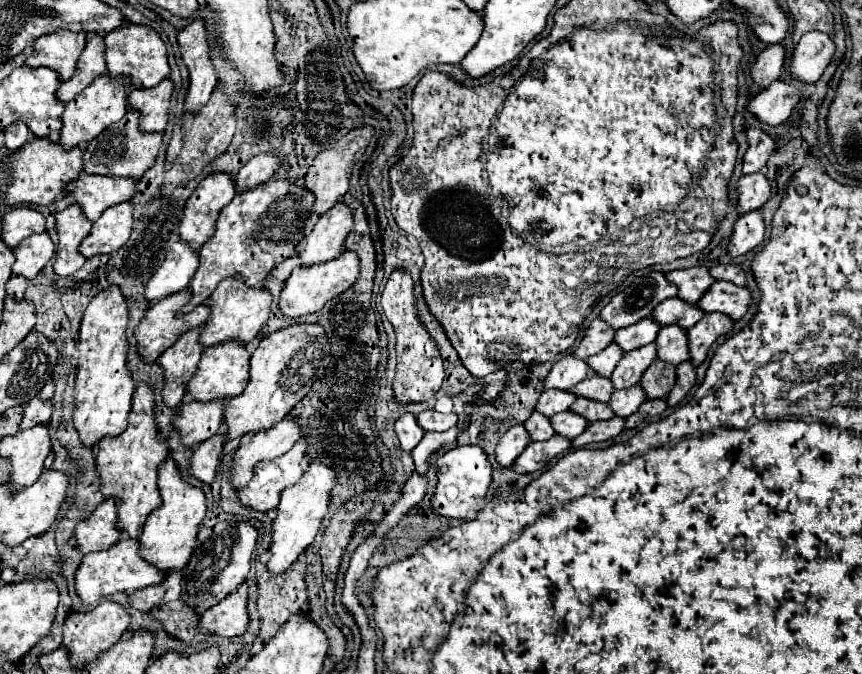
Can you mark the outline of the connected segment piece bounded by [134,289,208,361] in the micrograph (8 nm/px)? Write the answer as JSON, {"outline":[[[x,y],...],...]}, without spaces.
{"outline":[[[184,289],[184,293],[174,293],[172,297],[166,297],[164,301],[158,301],[156,305],[152,305],[148,309],[146,317],[134,331],[134,335],[138,339],[138,351],[144,357],[144,361],[156,361],[160,357],[160,353],[166,351],[170,345],[174,345],[182,333],[186,333],[192,327],[202,325],[208,319],[208,305],[200,305],[190,313],[178,315],[178,311],[190,301],[190,297],[192,297],[192,293],[188,293],[188,289]]]}

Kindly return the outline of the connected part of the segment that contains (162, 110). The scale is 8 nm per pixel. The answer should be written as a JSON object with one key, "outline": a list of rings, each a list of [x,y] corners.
{"outline":[[[164,79],[160,85],[152,87],[152,89],[134,89],[128,95],[128,107],[138,109],[142,113],[140,129],[144,129],[144,131],[164,131],[166,129],[166,125],[168,125],[168,107],[170,107],[172,93],[174,93],[174,83],[170,79]]]}

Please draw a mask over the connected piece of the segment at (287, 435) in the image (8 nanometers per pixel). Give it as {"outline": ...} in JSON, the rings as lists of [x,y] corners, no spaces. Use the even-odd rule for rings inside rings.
{"outline":[[[284,417],[284,421],[276,423],[272,429],[264,429],[264,433],[256,433],[250,439],[244,439],[238,451],[234,453],[232,463],[232,485],[242,489],[248,485],[254,473],[254,465],[264,459],[276,459],[304,435],[304,425],[298,417]]]}

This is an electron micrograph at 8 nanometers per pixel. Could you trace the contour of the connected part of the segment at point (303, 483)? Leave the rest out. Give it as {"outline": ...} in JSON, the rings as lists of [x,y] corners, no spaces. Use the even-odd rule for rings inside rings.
{"outline":[[[316,457],[310,463],[308,471],[302,475],[302,479],[296,485],[282,491],[280,505],[278,505],[278,515],[276,515],[274,525],[272,525],[272,545],[270,545],[272,557],[268,561],[268,569],[272,573],[286,571],[298,559],[298,555],[314,541],[314,537],[320,531],[322,521],[330,513],[330,503],[332,503],[330,493],[336,487],[336,483],[338,483],[336,469],[322,463],[320,457]]]}

